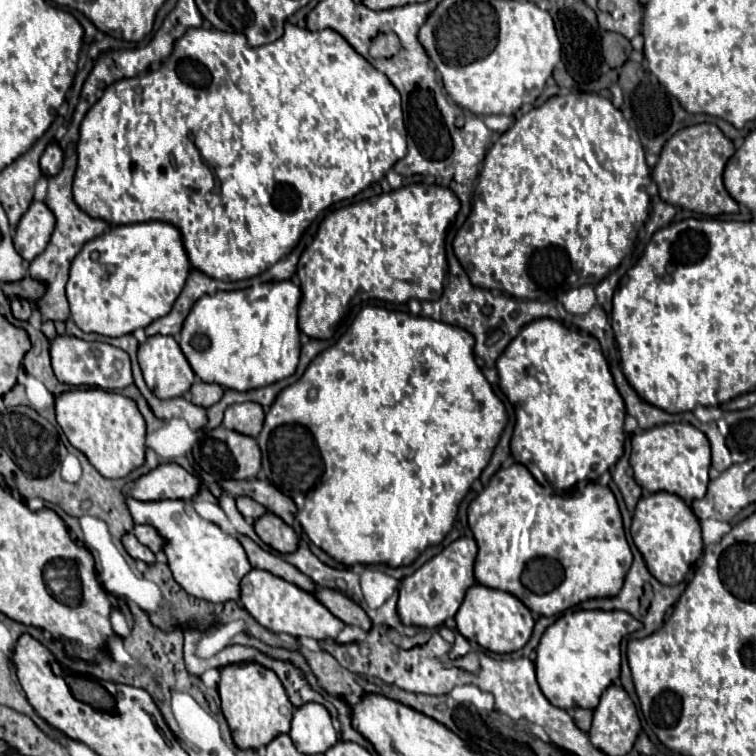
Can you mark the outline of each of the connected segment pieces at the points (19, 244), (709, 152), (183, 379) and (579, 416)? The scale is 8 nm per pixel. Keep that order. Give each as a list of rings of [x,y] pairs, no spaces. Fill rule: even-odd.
[[[33,201],[29,211],[21,217],[15,231],[15,249],[25,261],[33,261],[49,243],[55,229],[55,215],[41,201]]]
[[[699,123],[677,131],[665,143],[659,163],[653,169],[653,179],[659,187],[659,197],[665,203],[679,205],[701,215],[739,213],[737,201],[731,199],[723,185],[723,169],[733,153],[733,143],[713,123]]]
[[[165,335],[147,337],[147,341],[143,345],[139,345],[139,365],[141,365],[147,387],[159,399],[181,397],[191,389],[191,383],[195,381],[195,373],[193,373],[189,361],[185,359],[179,343],[173,337],[165,337]]]
[[[535,319],[509,343],[497,359],[499,387],[509,401],[519,401],[511,453],[531,475],[551,489],[571,489],[581,481],[597,481],[623,455],[625,403],[613,383],[599,341],[593,335],[571,331],[555,319]]]

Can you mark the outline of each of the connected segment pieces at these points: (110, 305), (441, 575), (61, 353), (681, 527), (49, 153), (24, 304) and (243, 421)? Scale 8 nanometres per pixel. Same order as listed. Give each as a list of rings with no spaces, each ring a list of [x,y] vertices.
[[[163,221],[115,225],[103,235],[87,241],[71,263],[67,281],[67,299],[71,305],[71,319],[83,333],[99,333],[105,337],[121,337],[139,327],[147,327],[159,317],[165,317],[179,297],[189,275],[189,257],[185,253],[181,233],[175,225]]]
[[[459,537],[451,545],[447,545],[439,555],[419,567],[413,575],[401,579],[397,611],[405,625],[417,625],[425,629],[433,629],[445,623],[445,619],[453,617],[465,597],[465,591],[475,583],[473,563],[477,555],[477,543],[471,537]]]
[[[57,337],[51,341],[51,365],[61,383],[91,385],[99,389],[123,389],[133,383],[129,355],[109,343],[87,343],[75,337]]]
[[[659,491],[649,497],[643,497],[637,503],[633,523],[631,523],[631,537],[637,549],[641,551],[651,575],[659,579],[659,583],[675,585],[685,579],[693,563],[697,563],[703,555],[703,541],[701,541],[701,525],[691,511],[691,507],[679,499],[679,495]]]
[[[57,143],[47,145],[43,157],[41,157],[41,171],[45,177],[55,177],[61,171],[63,165],[63,151]]]
[[[11,299],[11,309],[13,309],[15,319],[19,319],[19,321],[29,321],[31,319],[33,307],[31,307],[29,301],[25,301],[25,299]]]
[[[237,403],[237,405],[229,405],[225,409],[225,419],[223,425],[227,429],[233,429],[237,433],[249,435],[249,437],[257,437],[261,427],[263,427],[263,409],[259,403]]]

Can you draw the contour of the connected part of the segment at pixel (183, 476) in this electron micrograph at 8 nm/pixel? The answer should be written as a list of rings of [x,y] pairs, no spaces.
[[[165,463],[151,469],[147,475],[141,475],[135,481],[131,497],[139,501],[157,501],[157,499],[193,499],[201,489],[201,479],[185,471],[177,463]]]

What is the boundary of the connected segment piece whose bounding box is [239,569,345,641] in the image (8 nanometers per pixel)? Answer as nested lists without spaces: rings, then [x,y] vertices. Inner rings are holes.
[[[251,569],[241,579],[239,601],[263,627],[267,627],[273,633],[287,633],[293,637],[311,637],[321,641],[321,639],[335,639],[339,631],[345,627],[345,623],[341,619],[335,619],[335,615],[331,615],[331,611],[327,611],[327,607],[323,607],[323,603],[319,603],[311,593],[263,569]]]

